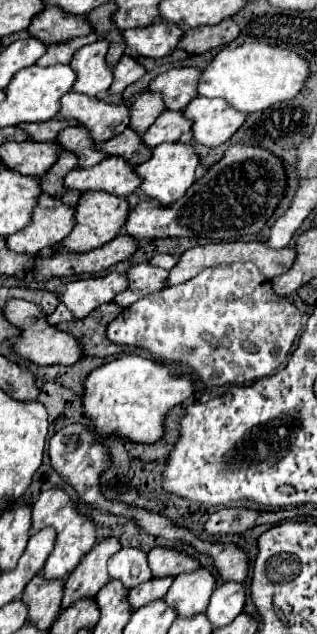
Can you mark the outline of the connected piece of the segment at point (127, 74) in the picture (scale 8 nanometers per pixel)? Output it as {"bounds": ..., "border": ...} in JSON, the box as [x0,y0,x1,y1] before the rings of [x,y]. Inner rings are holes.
{"bounds":[110,56,146,94],"border":[[[122,56],[120,62],[114,66],[114,82],[110,86],[110,94],[120,94],[128,84],[140,80],[144,76],[146,68],[134,60],[132,56]]]}

